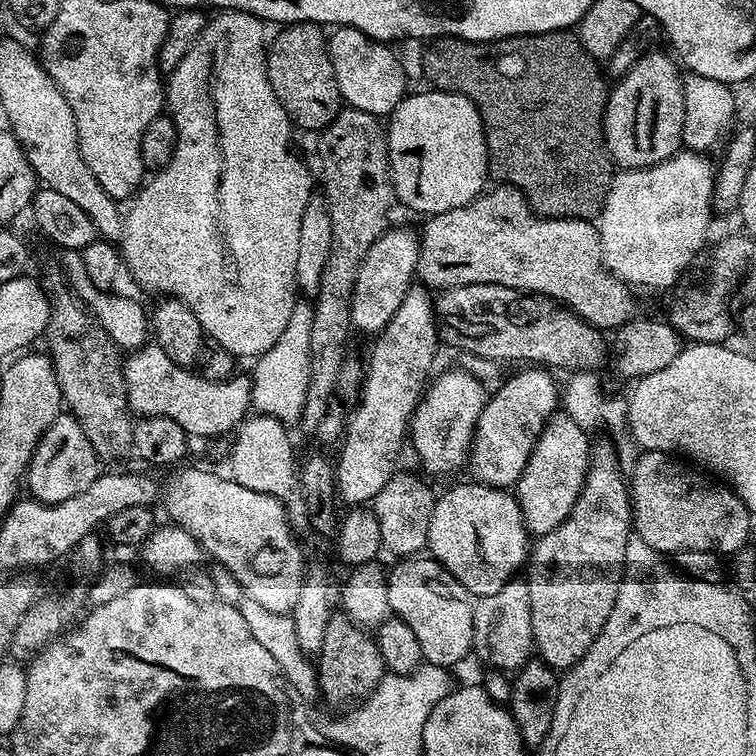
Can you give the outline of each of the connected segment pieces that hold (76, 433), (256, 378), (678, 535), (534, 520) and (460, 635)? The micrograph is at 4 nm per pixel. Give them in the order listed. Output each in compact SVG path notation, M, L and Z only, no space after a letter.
M71 414L57 415L56 420L45 432L40 435L40 441L36 449L32 451L32 457L28 463L26 473L26 488L30 491L31 499L40 501L41 504L57 504L66 502L66 498L74 498L74 494L82 494L94 482L94 478L101 475L101 461L98 459L94 446L86 438L82 426L77 422L76 417Z
M288 332L288 336L280 339L280 348L256 361L256 369L250 372L252 381L251 407L257 413L274 416L285 426L299 421L304 415L304 403L308 393L308 351L310 350L310 335L304 332Z
M644 450L639 454L632 468L632 478L630 474L630 503L635 535L640 536L646 546L661 554L690 550L736 554L747 545L744 543L748 540L753 517L731 488L713 482L691 467L683 468L680 465L683 463L669 453Z
M567 414L553 415L548 421L542 434L536 440L534 450L526 462L526 468L522 470L520 480L514 485L514 495L520 504L520 513L524 515L524 526L533 537L539 538L550 534L570 514L574 502L584 485L584 479L588 473L588 457L590 455L589 433L578 426Z
M404 558L386 576L389 609L418 638L423 659L429 664L453 666L473 651L472 606L468 592L431 558Z

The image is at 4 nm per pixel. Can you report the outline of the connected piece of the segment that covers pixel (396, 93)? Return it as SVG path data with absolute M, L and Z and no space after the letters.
M340 26L333 32L336 33L327 37L328 53L334 66L341 101L347 107L357 108L365 116L391 117L406 95L406 77L397 53L387 43L371 40L356 28Z

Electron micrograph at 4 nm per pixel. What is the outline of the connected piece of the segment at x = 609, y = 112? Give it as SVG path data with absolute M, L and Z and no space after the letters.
M649 50L639 56L631 70L615 81L616 88L614 84L608 93L608 104L604 107L604 144L608 147L609 157L621 169L654 167L681 151L686 118L684 81L677 61L667 51L665 52Z

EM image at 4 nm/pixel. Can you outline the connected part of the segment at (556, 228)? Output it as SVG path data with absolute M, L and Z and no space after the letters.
M501 183L496 187L500 188L494 189L493 192L491 190L485 191L464 208L455 208L449 212L440 212L437 216L429 216L423 221L425 223L424 229L419 229L418 232L420 253L418 254L418 262L416 263L416 276L423 287L429 290L435 290L435 288L455 290L467 284L497 284L498 286L506 286L517 294L547 296L549 300L555 300L557 304L567 305L576 315L581 316L588 323L593 324L601 330L615 330L633 319L635 312L632 311L636 308L635 302L632 301L633 293L627 284L622 283L617 276L612 275L604 267L600 250L600 234L597 225L592 220L553 220L551 218L541 218L529 208L528 199L513 184Z

